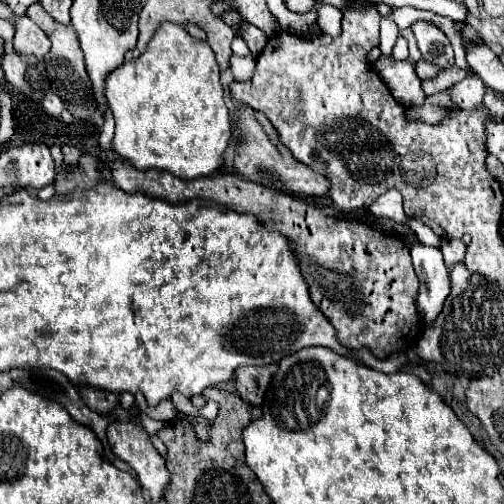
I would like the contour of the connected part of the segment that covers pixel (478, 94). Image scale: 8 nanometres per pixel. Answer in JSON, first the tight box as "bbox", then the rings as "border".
{"bbox":[447,75,485,109],"border":[[[469,75],[467,79],[459,81],[455,87],[447,89],[451,101],[461,109],[473,109],[475,105],[483,103],[485,83],[477,75]]]}

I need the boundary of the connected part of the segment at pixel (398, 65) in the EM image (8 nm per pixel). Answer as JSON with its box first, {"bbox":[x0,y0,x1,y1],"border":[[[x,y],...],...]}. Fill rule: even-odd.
{"bbox":[375,55,425,107],"border":[[[379,55],[375,71],[385,79],[393,97],[407,107],[419,107],[425,101],[421,81],[415,73],[415,65],[409,61],[397,61],[393,55]]]}

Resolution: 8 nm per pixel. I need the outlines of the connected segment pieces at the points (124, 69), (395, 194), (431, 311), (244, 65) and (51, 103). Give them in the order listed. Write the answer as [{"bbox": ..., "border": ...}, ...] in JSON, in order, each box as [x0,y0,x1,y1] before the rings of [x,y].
[{"bbox":[105,23,233,179],"border":[[[161,23],[145,53],[135,61],[125,61],[107,75],[105,97],[117,123],[113,149],[137,169],[165,169],[181,179],[197,179],[213,175],[223,165],[223,151],[229,147],[233,131],[229,107],[225,105],[225,89],[219,81],[219,67],[209,43],[191,37],[181,25]]]},{"bbox":[371,189,409,223],"border":[[[389,189],[385,191],[373,205],[371,205],[371,213],[375,217],[387,217],[387,219],[393,219],[397,223],[409,223],[409,217],[405,215],[403,211],[403,205],[401,205],[403,197],[397,189]]]},{"bbox":[411,243,451,325],"border":[[[415,243],[411,247],[411,257],[413,257],[415,273],[421,283],[417,311],[423,317],[423,321],[429,325],[441,313],[443,301],[451,291],[449,267],[445,265],[443,253],[437,247]]]},{"bbox":[229,55,255,81],"border":[[[231,55],[229,59],[229,69],[233,73],[235,79],[239,81],[247,81],[251,79],[253,75],[253,69],[255,69],[255,57],[239,57],[239,55]]]},{"bbox":[43,91,63,118],"border":[[[47,91],[45,97],[43,97],[43,109],[49,111],[51,115],[55,115],[56,118],[59,118],[61,109],[63,109],[63,103],[61,103],[61,99],[53,91]]]}]

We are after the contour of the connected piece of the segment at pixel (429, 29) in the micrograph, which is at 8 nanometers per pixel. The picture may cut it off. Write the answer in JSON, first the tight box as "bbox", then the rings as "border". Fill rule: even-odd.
{"bbox":[413,21,455,67],"border":[[[417,21],[413,23],[413,33],[417,37],[417,43],[425,61],[431,61],[441,67],[451,67],[455,63],[451,43],[437,25]]]}

